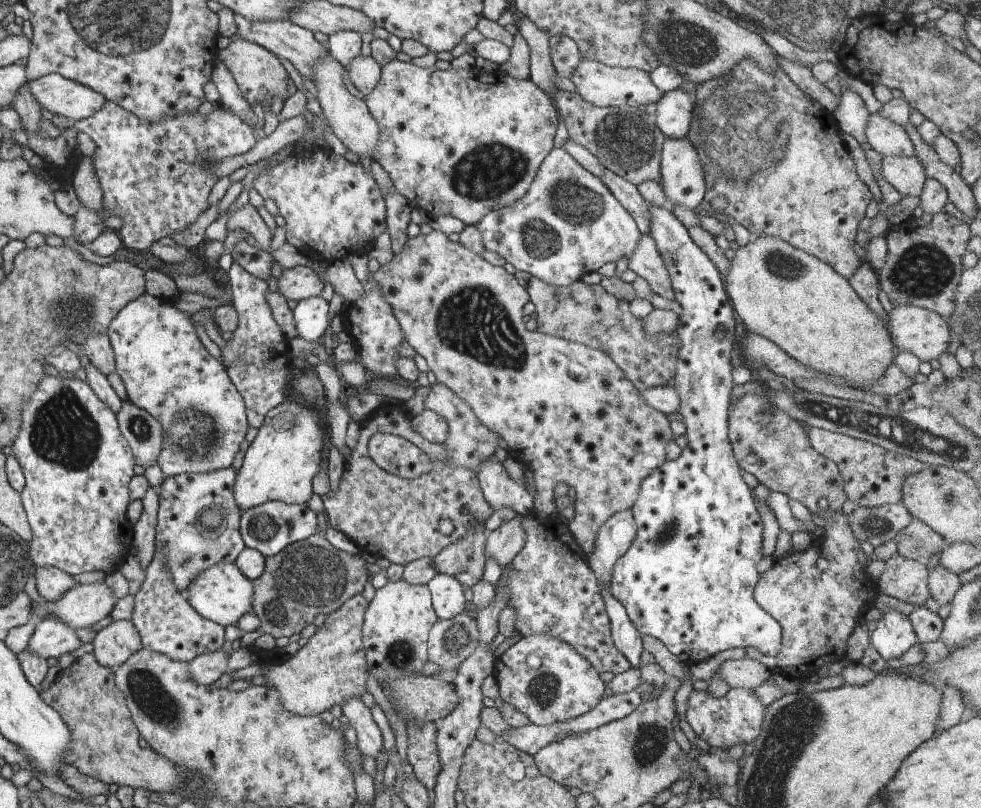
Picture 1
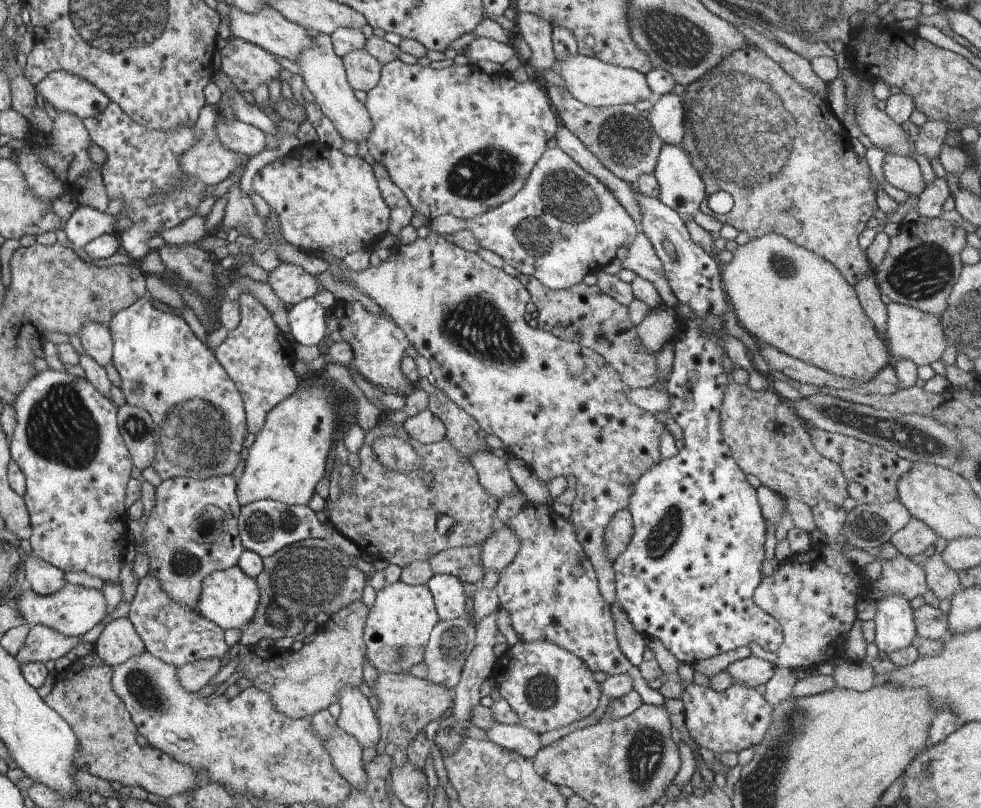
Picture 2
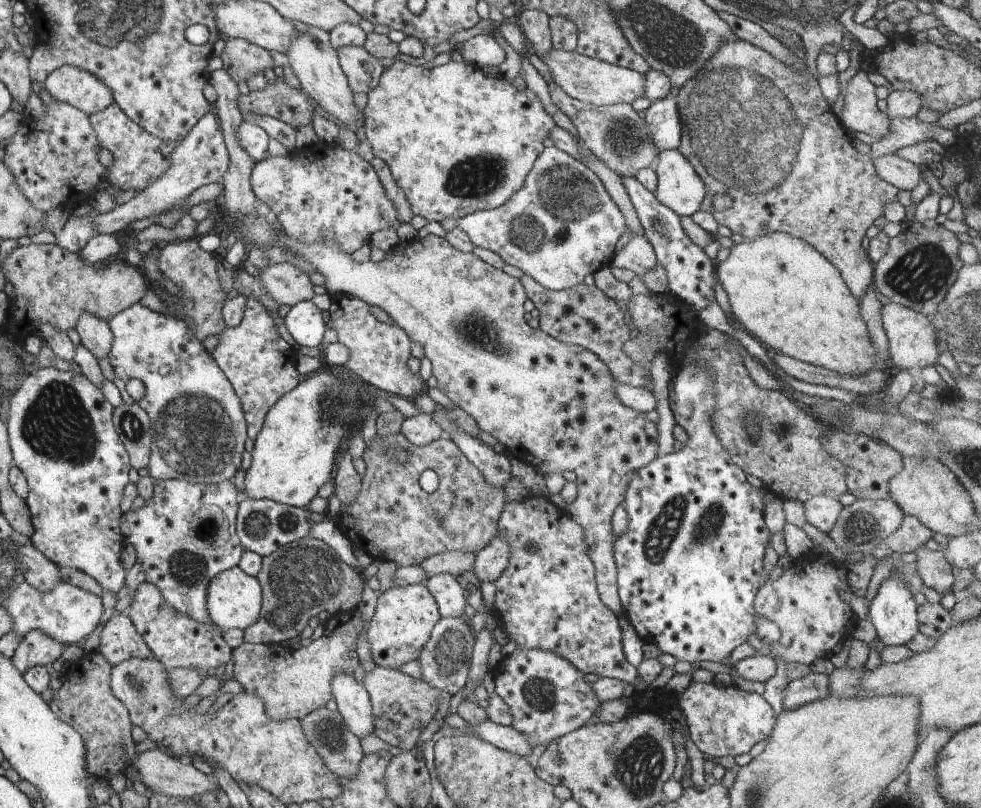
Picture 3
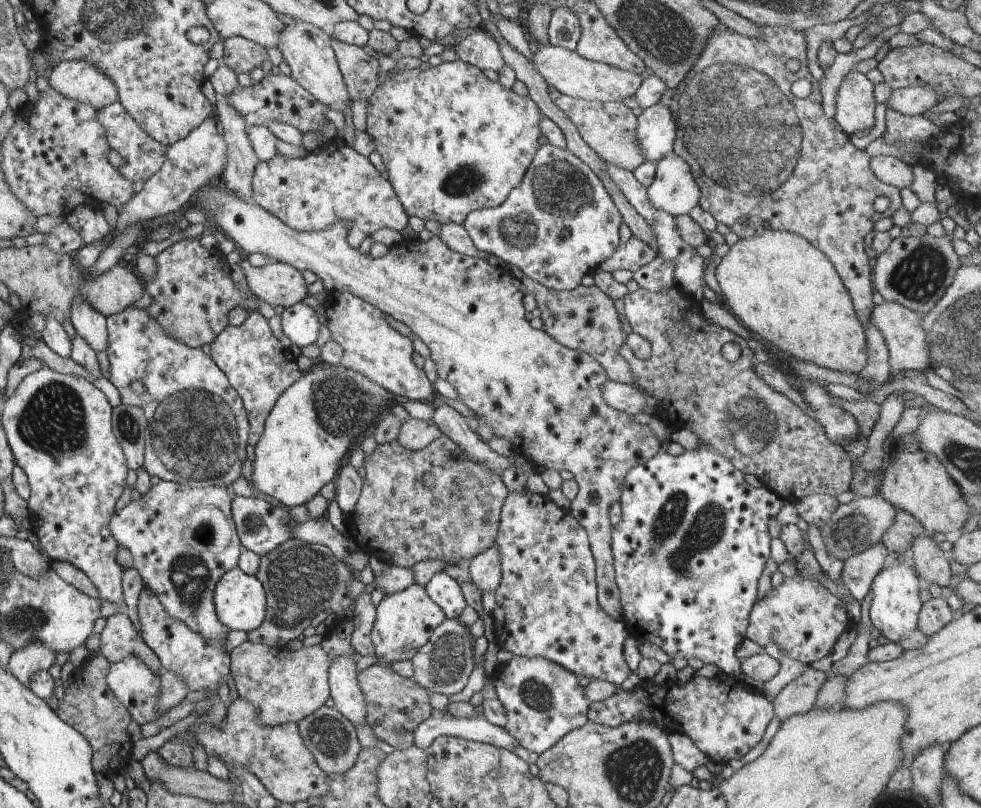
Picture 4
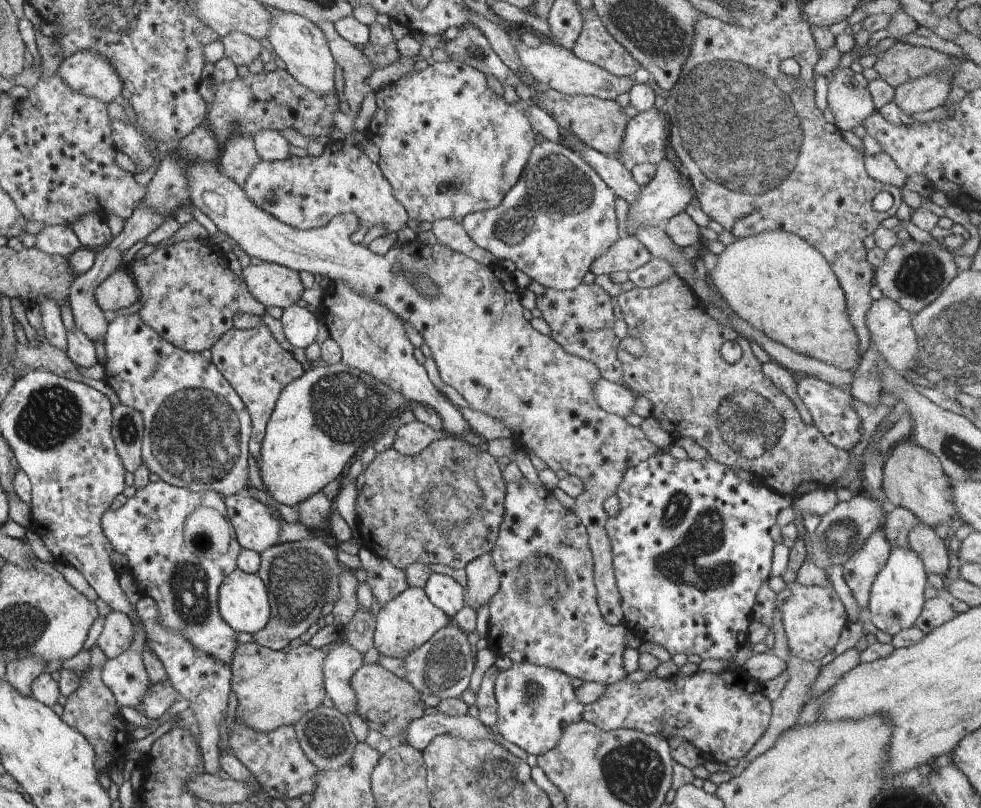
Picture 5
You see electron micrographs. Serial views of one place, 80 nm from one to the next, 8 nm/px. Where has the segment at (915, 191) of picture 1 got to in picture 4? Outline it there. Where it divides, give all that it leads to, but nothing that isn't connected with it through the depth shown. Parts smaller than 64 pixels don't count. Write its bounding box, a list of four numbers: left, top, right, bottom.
[871,155,914,189]

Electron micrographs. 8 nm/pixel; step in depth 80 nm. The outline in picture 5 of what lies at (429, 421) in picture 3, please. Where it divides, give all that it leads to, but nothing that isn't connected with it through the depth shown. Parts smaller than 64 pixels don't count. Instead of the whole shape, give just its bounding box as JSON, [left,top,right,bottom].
[392,419,444,457]

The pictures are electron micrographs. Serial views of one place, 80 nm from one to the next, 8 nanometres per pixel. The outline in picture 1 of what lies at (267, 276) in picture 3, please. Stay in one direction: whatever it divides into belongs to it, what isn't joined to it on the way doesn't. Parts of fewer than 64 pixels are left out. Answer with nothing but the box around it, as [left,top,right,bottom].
[277,266,322,302]

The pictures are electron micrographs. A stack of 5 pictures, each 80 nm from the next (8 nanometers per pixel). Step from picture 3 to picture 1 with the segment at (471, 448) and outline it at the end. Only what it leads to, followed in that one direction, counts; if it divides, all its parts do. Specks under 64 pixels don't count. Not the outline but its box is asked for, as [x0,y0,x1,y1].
[476,456,534,515]

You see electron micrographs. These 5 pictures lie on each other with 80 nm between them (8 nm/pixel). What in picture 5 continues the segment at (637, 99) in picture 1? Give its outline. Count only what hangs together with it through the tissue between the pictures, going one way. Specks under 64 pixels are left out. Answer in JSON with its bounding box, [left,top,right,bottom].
[514,38,636,100]

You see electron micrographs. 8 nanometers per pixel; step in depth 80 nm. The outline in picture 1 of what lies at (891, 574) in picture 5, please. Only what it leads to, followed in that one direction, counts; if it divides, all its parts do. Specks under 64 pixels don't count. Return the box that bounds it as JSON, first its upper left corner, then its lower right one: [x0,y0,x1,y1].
[871,611,917,661]

